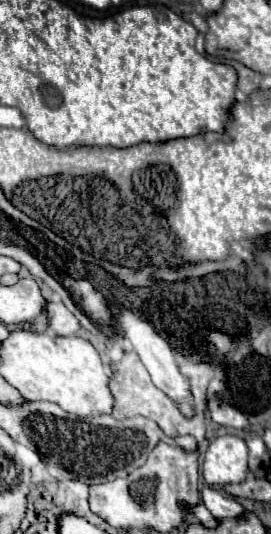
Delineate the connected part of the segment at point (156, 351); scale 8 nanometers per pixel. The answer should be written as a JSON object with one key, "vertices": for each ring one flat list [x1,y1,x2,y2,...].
{"vertices":[[120,310,120,316,118,316,118,324,124,332,124,336,130,340,134,352,138,354,140,362,146,366,146,370,150,372,152,376,152,382,168,396,172,398,172,402,176,402,178,410,184,414,184,418,194,418,196,416,196,400,192,398,192,390,190,390,190,382,188,378,184,378,184,374,180,374,180,368,174,360,174,354,172,354,172,348,170,344,156,332,156,328,146,322,146,320,140,320,136,314,132,314,130,310]]}

